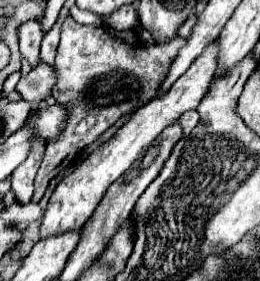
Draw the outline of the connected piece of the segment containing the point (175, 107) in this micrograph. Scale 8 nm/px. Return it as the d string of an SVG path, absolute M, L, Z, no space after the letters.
M219 38L215 42L211 42L195 58L195 62L189 66L189 70L171 86L171 90L165 96L153 98L151 102L141 106L133 114L133 118L123 128L117 130L117 134L111 140L101 144L69 176L65 176L61 180L61 184L55 188L55 192L49 198L49 204L45 208L45 214L43 214L43 220L41 220L41 228L39 228L41 238L49 238L49 236L65 234L69 230L77 230L77 228L81 228L89 220L89 216L97 208L97 202L101 202L105 190L137 160L141 150L145 150L157 138L157 134L165 126L175 122L187 110L193 110L193 108L199 106L201 98L205 96L205 92L207 92L207 88L209 88L209 84L211 84L211 80L215 76L217 58L219 58Z

